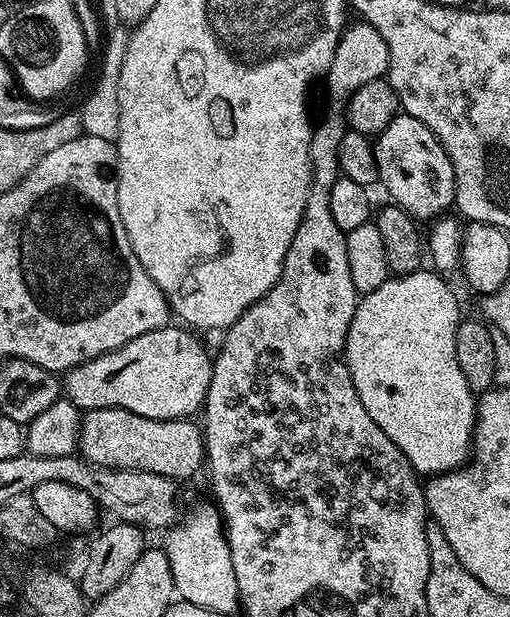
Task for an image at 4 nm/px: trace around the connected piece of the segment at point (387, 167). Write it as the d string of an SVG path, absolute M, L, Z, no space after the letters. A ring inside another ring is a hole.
M402 111L381 131L373 141L378 184L387 188L387 193L394 204L400 205L416 222L434 222L444 216L455 204L455 176L453 163L441 147L437 135L421 123L421 119L413 119L413 115Z

